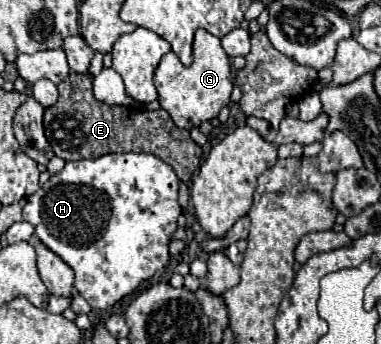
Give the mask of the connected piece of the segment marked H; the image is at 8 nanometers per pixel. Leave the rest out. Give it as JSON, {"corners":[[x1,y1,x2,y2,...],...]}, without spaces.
{"corners":[[110,153,88,161,68,161,60,173,52,175,50,181,26,199,24,221,34,227,36,237,48,249,74,269,74,287,90,307,108,309,166,267,170,259,168,243,182,213,178,185,180,179,172,167,150,153]]}

